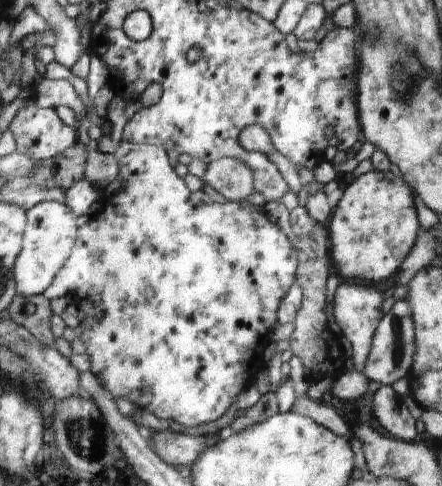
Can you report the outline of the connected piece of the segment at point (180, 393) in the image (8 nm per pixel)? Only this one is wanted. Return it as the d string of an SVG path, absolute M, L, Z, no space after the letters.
M122 141L122 142L120 142L120 143L119 143L119 145L118 145L118 147L117 147L117 149L116 149L116 150L115 150L115 151L114 151L114 153L113 153L113 154L114 154L114 155L115 155L115 158L116 158L116 159L117 159L117 164L118 164L118 167L119 167L119 177L118 177L118 178L117 178L117 179L118 179L118 180L121 180L121 181L122 181L122 183L121 183L121 188L120 188L120 189L119 189L119 192L114 192L114 193L113 193L113 194L112 194L112 195L110 195L110 196L108 196L108 197L106 197L106 198L105 198L105 200L99 200L99 202L100 202L100 212L99 212L99 213L98 213L98 216L95 216L95 217L94 217L94 218L93 218L93 219L91 219L91 220L90 220L90 221L89 221L89 222L87 222L87 223L85 223L85 224L83 224L83 225L82 225L82 226L80 226L80 227L79 227L79 228L78 228L78 229L77 229L77 232L76 232L76 237L75 237L75 242L74 242L74 245L73 245L73 246L72 246L72 249L71 249L71 252L70 252L70 255L69 255L69 258L68 258L68 259L66 259L66 261L65 261L65 263L64 263L64 265L63 265L63 266L62 266L62 267L61 267L61 268L60 268L60 269L59 269L59 272L58 272L58 273L57 273L57 274L56 274L56 275L55 275L55 276L54 276L54 279L53 279L53 280L52 280L52 283L51 283L51 284L50 284L50 285L49 285L49 286L48 286L48 289L46 289L46 291L44 291L44 293L43 293L43 296L44 296L44 297L45 297L45 298L46 298L46 299L47 299L47 300L48 300L48 301L50 301L50 300L51 300L51 298L55 298L55 297L66 297L66 298L72 298L72 300L71 300L71 301L72 301L72 303L73 303L73 304L74 304L74 305L75 305L75 306L78 306L78 309L81 309L81 310L82 310L82 317L83 317L83 318L84 318L84 319L83 319L83 320L82 320L82 321L81 321L81 327L82 327L82 335L81 335L81 339L82 339L82 341L84 341L84 343L86 343L86 350L85 350L85 353L86 353L86 354L88 354L88 357L89 357L89 360L90 360L90 363L91 363L91 368L90 368L90 369L91 369L91 372L92 372L92 373L93 373L93 374L94 374L94 375L95 375L95 376L96 376L96 377L97 377L97 378L98 378L98 381L99 381L99 382L100 382L100 383L101 383L101 384L102 384L102 387L104 387L104 389L105 389L105 391L106 391L106 392L110 392L110 393L111 393L111 394L112 394L112 395L113 395L113 398L114 398L114 399L115 399L115 400L116 400L116 399L117 399L117 398L118 398L118 397L126 397L126 399L128 399L128 401L131 401L131 402L132 402L132 403L134 403L134 405L136 405L136 406L137 406L137 407L138 407L138 408L141 408L141 409L148 409L148 411L151 411L151 412L152 412L152 413L153 413L153 414L154 414L154 415L156 415L156 417L158 417L158 419L167 419L167 420L169 420L169 419L172 419L172 421L176 421L176 423L180 423L180 425L184 425L184 427L198 427L198 425L204 425L204 423L205 423L205 424L207 424L207 423L212 423L212 421L216 421L216 419L220 419L220 417L222 417L222 415L224 415L224 413L225 413L225 412L226 412L226 410L227 410L227 409L228 409L228 408L229 408L229 407L230 407L230 405L231 405L231 404L232 404L232 402L233 402L233 401L234 401L234 400L235 400L235 399L236 399L236 395L238 395L238 393L240 393L240 391L242 391L242 390L243 390L243 389L244 389L244 388L245 388L245 387L248 387L248 386L249 386L249 385L252 385L252 384L254 384L254 383L255 383L255 381L256 381L256 377L257 377L257 374L258 374L258 373L259 373L259 372L260 372L260 371L261 371L261 370L263 370L263 369L265 369L265 364L264 364L264 362L263 362L263 359L262 359L262 356L263 356L263 355L262 355L262 353L263 353L263 351L264 351L264 348L265 348L265 347L266 347L266 346L267 346L267 345L268 345L268 343L269 343L269 342L270 342L270 341L271 341L271 339L270 339L270 334L271 334L271 329L272 329L272 326L273 326L273 325L274 325L274 324L275 324L275 323L276 323L276 322L277 322L277 319L276 319L276 311L277 311L277 309L278 309L278 306L279 306L279 305L280 305L280 301L282 301L282 299L283 299L283 298L284 298L284 296L285 296L285 295L286 295L286 292L287 292L287 291L288 291L288 290L289 290L289 289L290 289L290 287L292 287L292 284L293 284L293 283L294 283L294 282L295 282L295 273L296 273L296 270L297 270L297 251L296 251L296 250L295 250L295 249L294 249L294 248L293 248L293 245L292 245L292 244L291 244L291 241L290 241L290 240L289 240L289 239L288 239L288 238L287 238L287 237L286 237L286 235L285 235L285 234L284 234L284 232L282 232L282 231L281 231L281 230L280 230L280 228L279 228L279 227L278 227L278 226L277 226L277 225L276 225L276 224L275 224L275 223L272 223L272 222L273 222L273 221L270 221L270 219L269 219L269 217L268 217L268 214L267 214L267 213L266 213L266 212L265 212L265 211L264 211L264 209L263 209L263 208L260 208L260 209L254 209L254 207L252 207L252 205L251 205L251 204L250 204L250 203L249 203L249 201L247 201L247 200L244 200L244 201L241 201L241 202L231 202L231 201L228 201L228 200L226 200L226 199L225 199L225 200L224 200L224 201L223 201L223 202L215 202L215 201L212 201L212 200L211 200L211 199L210 199L210 198L209 198L209 197L208 197L208 196L207 196L207 193L206 193L206 192L204 192L204 191L203 191L203 190L202 190L202 189L201 189L201 190L198 190L198 191L196 191L196 192L192 192L192 191L190 191L190 190L189 190L189 189L188 189L188 187L187 187L187 186L186 186L186 184L185 184L185 183L184 183L184 179L182 179L182 178L181 178L181 177L178 177L178 174L177 174L177 173L176 173L176 172L175 172L175 171L174 171L174 168L172 168L172 167L171 167L171 166L170 166L170 163L169 163L169 162L168 162L168 156L167 156L167 151L166 151L166 150L165 150L165 149L164 149L164 148L163 148L163 147L162 147L162 146L157 146L157 145L150 145L150 144L137 144L137 143L130 143L130 142L127 142L127 141Z

